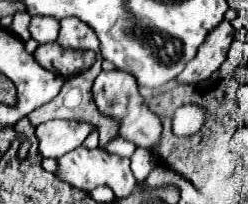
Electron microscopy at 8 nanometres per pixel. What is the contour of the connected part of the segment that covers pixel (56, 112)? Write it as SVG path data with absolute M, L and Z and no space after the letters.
M101 58L87 70L87 72L81 72L79 76L71 76L65 80L61 92L51 100L47 102L45 106L33 110L27 118L31 124L41 124L41 122L47 122L47 120L55 120L55 118L67 118L67 120L79 120L79 122L89 122L89 124L95 124L99 128L99 144L101 148L105 148L113 138L119 136L119 124L115 124L115 120L111 120L109 116L103 116L99 112L99 108L95 108L95 102L93 102L93 96L91 96L91 86L93 86L93 80L97 78L97 74L101 72Z

